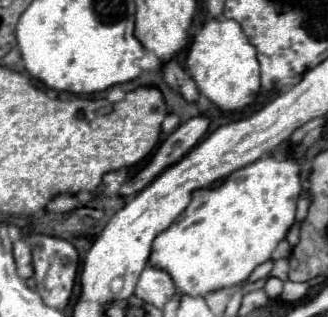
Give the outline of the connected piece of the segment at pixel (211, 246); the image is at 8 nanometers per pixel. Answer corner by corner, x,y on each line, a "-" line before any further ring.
257,159
231,173
221,187
195,191
181,217
155,237
149,263
167,269
177,289
193,297
245,283
251,271
271,257
295,223
299,195
301,173
295,159

